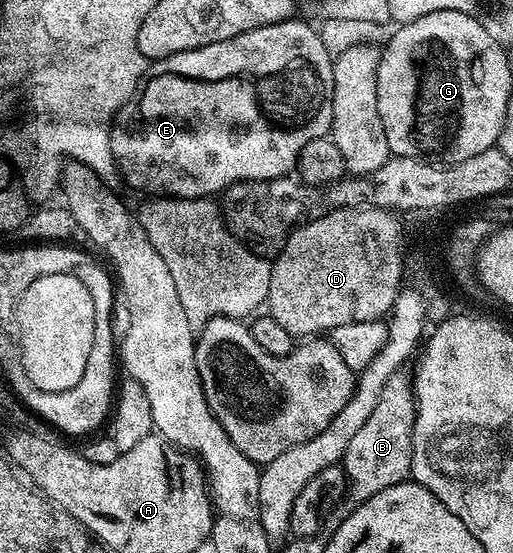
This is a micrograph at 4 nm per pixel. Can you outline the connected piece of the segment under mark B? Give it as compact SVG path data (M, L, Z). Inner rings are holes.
M404 369L393 373L379 392L379 404L359 432L355 432L343 459L348 500L341 503L342 515L350 514L354 504L366 502L371 496L406 481L413 469L413 425L417 415L417 400L413 396L413 379Z

